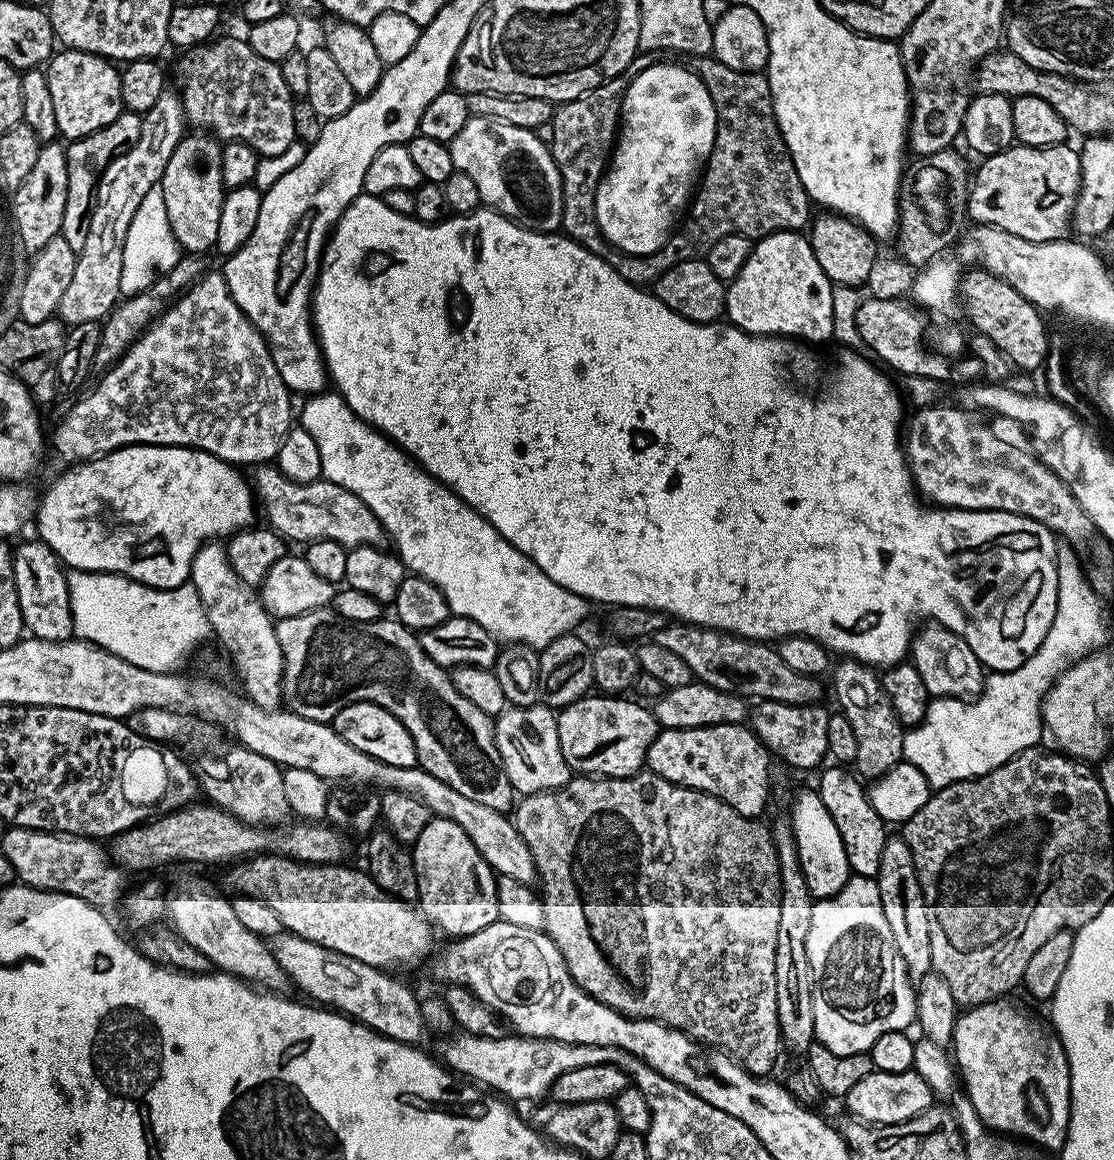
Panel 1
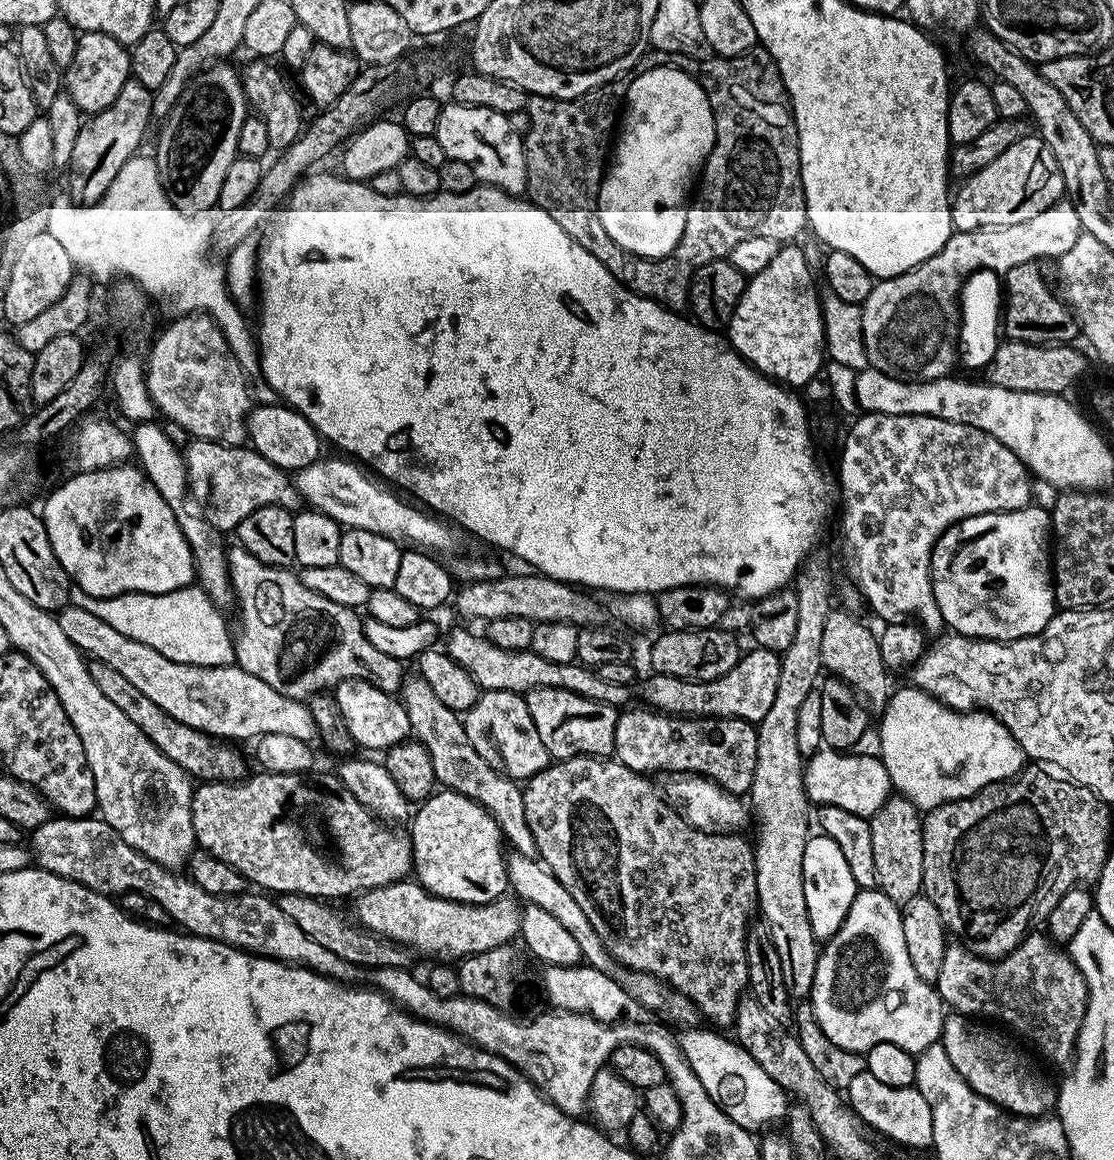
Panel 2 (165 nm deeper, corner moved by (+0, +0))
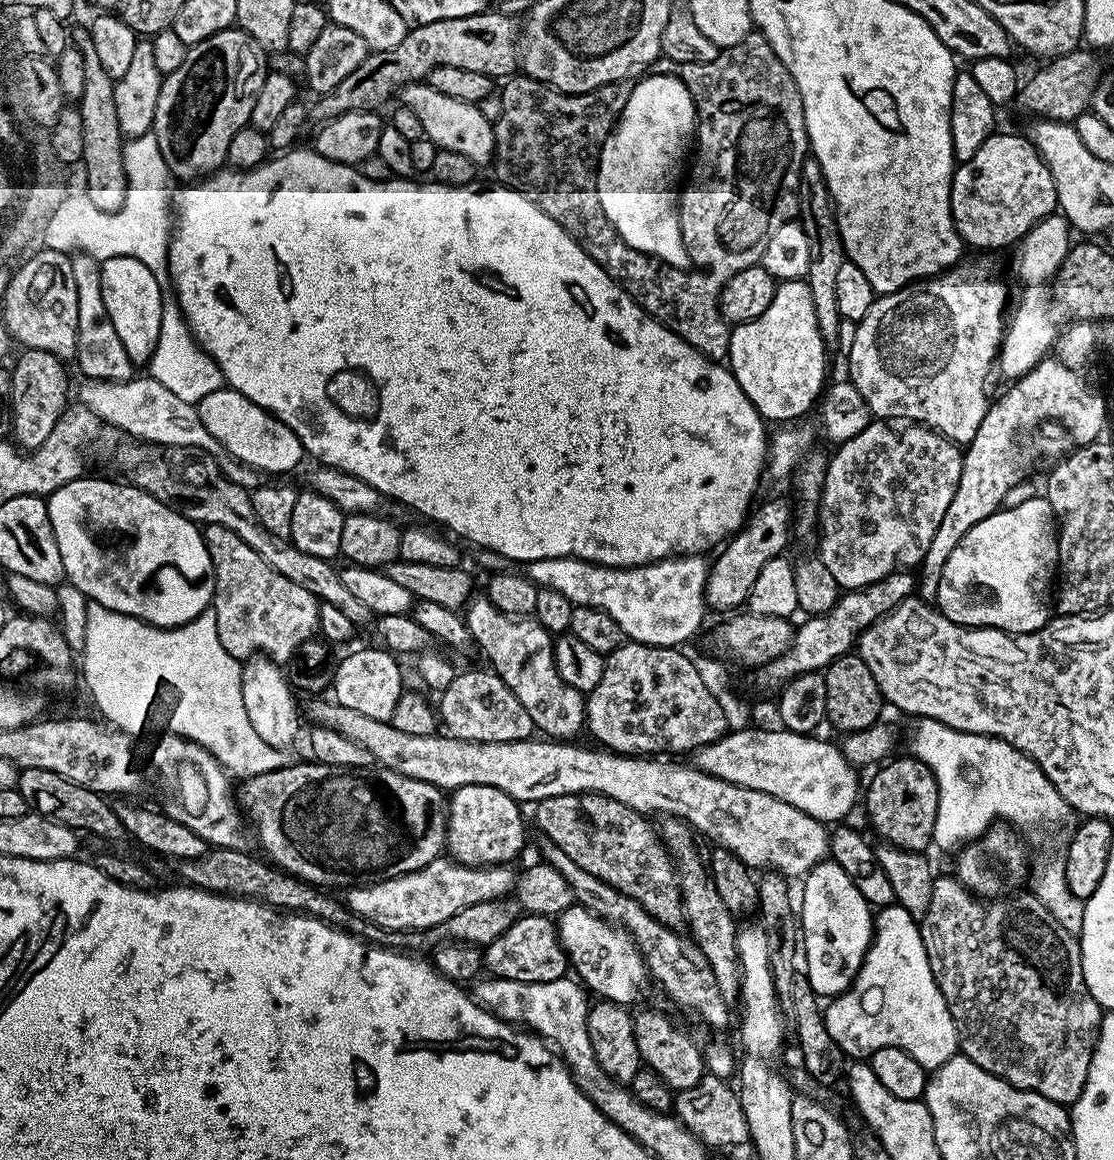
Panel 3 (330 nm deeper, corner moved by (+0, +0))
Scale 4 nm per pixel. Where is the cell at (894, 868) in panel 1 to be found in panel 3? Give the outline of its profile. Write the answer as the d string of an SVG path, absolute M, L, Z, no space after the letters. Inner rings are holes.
M898 756L881 763L873 771L877 772L869 784L867 781L862 804L868 807L868 820L881 841L911 852L924 852L932 844L934 818L938 814L938 782L915 756Z

